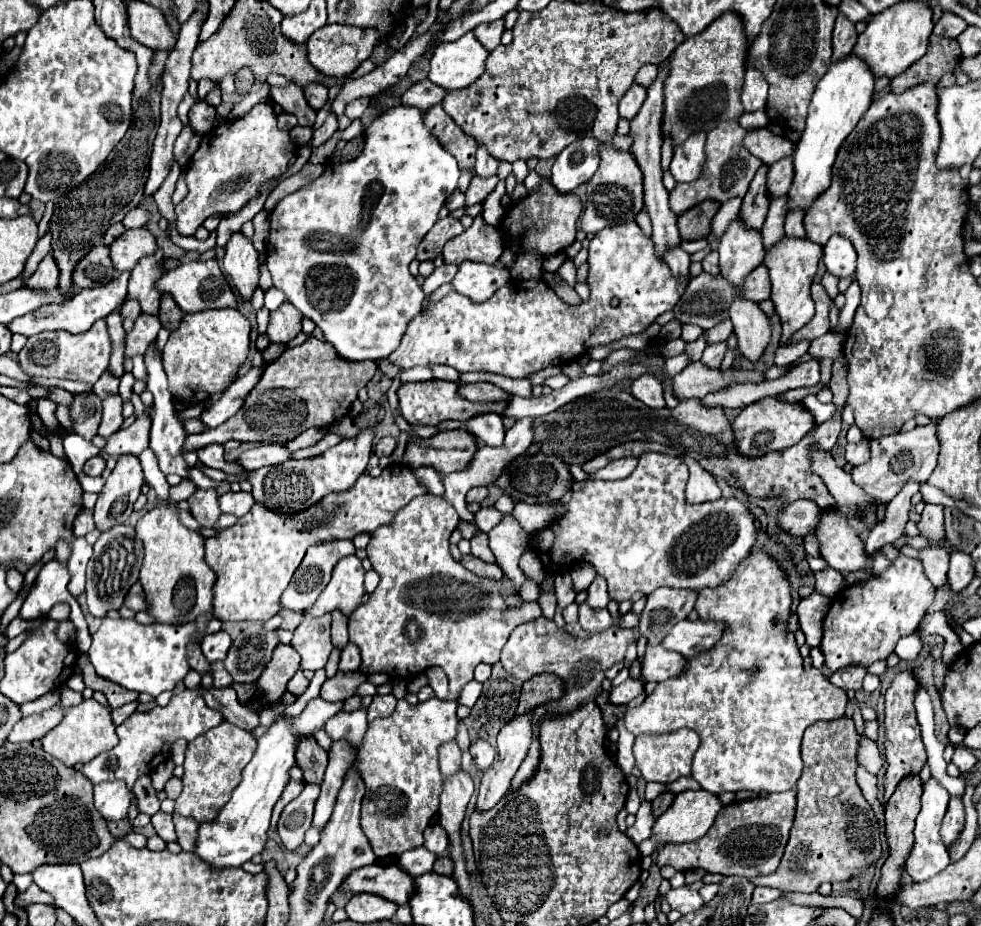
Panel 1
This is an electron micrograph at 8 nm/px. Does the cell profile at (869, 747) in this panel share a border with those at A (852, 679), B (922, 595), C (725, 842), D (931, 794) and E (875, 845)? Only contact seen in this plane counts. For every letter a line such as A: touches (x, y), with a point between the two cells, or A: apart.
A: apart
B: apart
C: apart
D: apart
E: touches (857, 750)

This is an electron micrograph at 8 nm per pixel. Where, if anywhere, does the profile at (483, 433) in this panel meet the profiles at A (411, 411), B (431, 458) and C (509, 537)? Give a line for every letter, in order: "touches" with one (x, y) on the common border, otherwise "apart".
A: touches (479, 412)
B: touches (472, 434)
C: apart

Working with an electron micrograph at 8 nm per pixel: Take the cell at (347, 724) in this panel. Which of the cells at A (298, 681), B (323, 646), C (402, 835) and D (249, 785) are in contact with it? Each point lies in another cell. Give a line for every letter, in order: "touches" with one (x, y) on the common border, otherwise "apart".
A: apart
B: apart
C: touches (363, 734)
D: touches (331, 717)

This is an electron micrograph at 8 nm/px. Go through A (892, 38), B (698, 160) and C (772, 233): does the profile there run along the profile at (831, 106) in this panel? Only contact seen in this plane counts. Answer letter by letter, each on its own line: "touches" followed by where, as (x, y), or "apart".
A: touches (864, 64)
B: apart
C: touches (786, 203)

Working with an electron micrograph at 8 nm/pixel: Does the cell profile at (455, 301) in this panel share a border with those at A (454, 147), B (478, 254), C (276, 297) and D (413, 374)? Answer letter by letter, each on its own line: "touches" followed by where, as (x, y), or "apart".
A: apart
B: apart
C: apart
D: touches (415, 366)

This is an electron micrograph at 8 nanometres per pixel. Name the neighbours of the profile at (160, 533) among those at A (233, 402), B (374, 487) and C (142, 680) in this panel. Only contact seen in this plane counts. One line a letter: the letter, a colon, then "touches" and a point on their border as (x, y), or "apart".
A: apart
B: touches (213, 573)
C: touches (183, 622)

